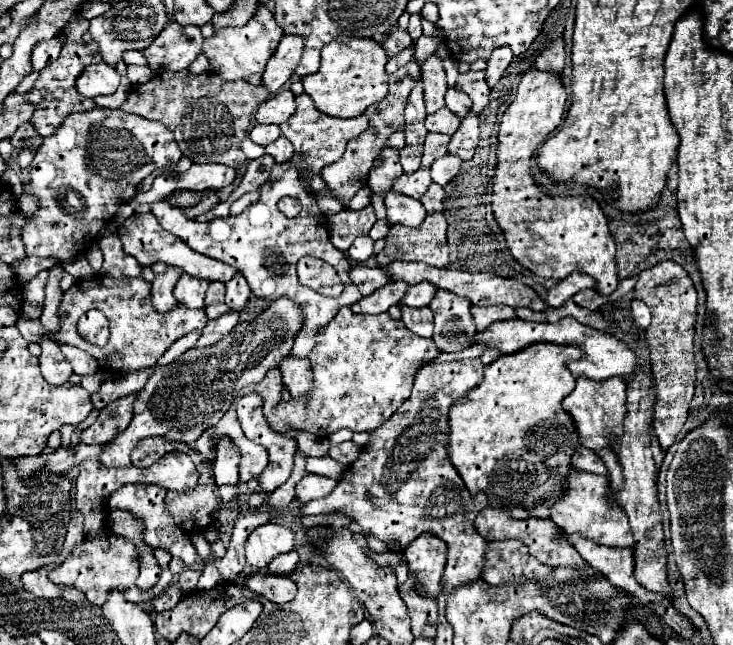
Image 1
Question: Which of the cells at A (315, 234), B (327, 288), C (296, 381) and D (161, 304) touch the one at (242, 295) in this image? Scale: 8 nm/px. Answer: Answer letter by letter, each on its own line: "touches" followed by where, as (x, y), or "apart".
A: touches (247, 283)
B: apart
C: apart
D: apart

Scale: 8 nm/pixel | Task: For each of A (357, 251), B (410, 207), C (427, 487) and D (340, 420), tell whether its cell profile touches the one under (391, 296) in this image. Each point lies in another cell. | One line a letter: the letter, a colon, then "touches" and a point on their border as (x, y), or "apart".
A: apart
B: apart
C: apart
D: touches (365, 313)

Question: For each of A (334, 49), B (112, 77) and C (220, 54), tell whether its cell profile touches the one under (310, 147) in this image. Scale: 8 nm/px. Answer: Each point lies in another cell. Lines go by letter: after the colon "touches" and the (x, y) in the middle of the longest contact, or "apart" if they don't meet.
A: touches (329, 114)
B: apart
C: apart

